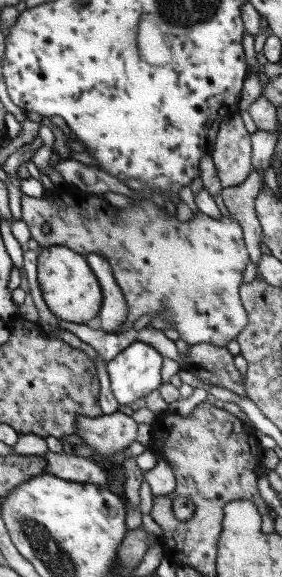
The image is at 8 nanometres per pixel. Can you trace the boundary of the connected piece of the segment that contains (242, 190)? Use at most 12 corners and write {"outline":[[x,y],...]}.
{"outline":[[260,175],[220,191],[220,199],[242,229],[248,257],[256,265],[262,253],[254,199]]}

